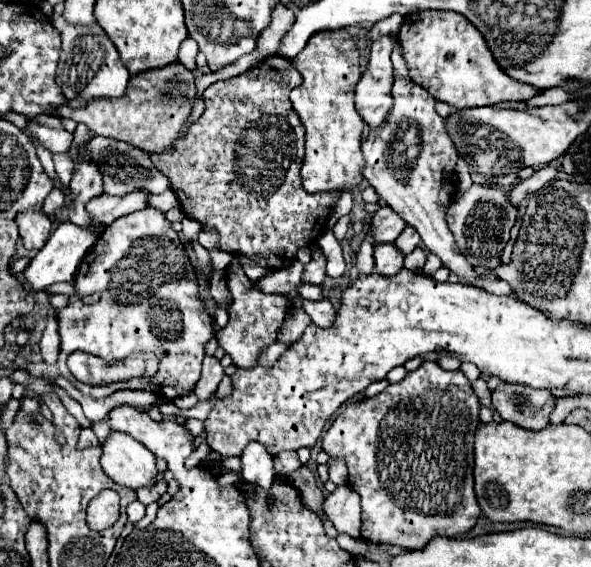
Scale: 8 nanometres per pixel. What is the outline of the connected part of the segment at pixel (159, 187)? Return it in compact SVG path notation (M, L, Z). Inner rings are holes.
M92 137L86 147L90 153L90 159L98 165L102 173L104 193L122 195L122 193L128 193L130 189L146 189L148 193L164 193L170 189L168 185L170 181L166 181L166 177L158 173L158 169L154 169L150 157L142 153L140 149L134 149L132 145L126 145L124 141L114 141L114 139L104 139L104 137ZM142 177L146 181L142 181Z

